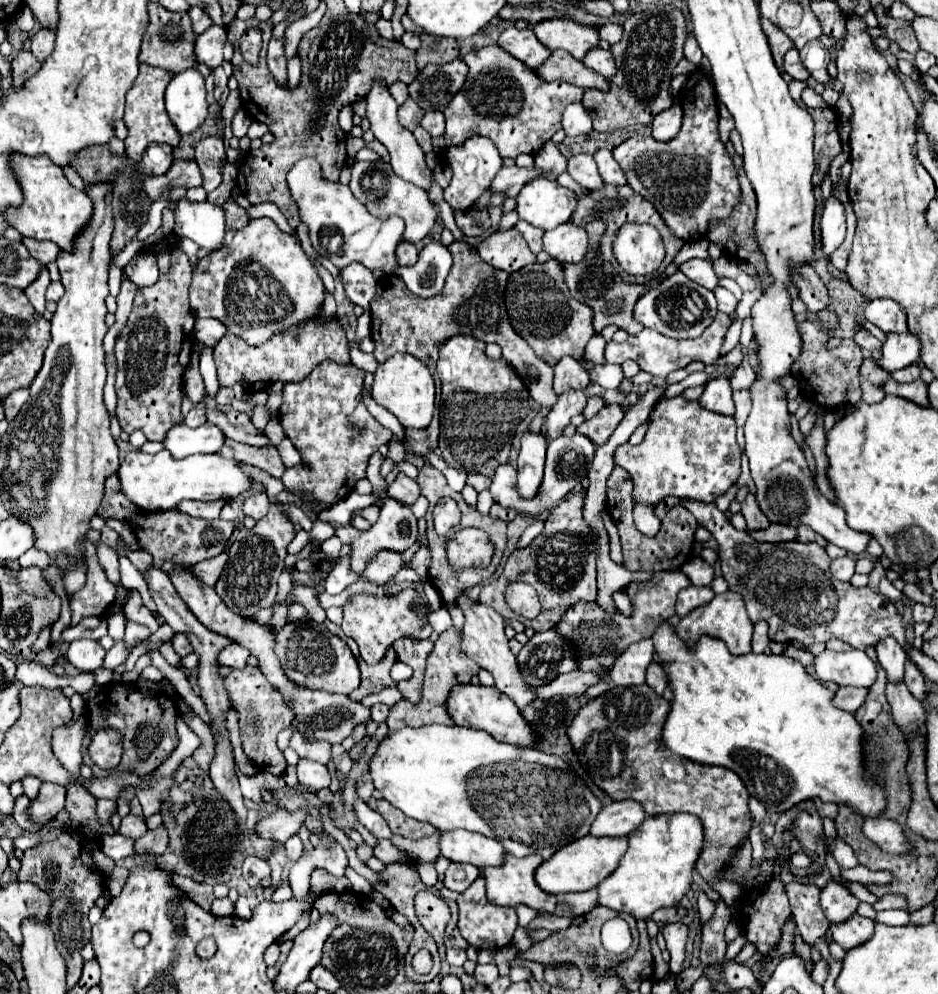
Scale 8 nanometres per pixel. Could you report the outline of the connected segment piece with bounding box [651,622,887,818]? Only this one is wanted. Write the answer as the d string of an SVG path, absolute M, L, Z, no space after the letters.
M667 622L657 628L651 640L665 662L663 668L675 692L673 708L663 728L663 742L671 752L699 764L723 766L737 772L749 794L757 798L769 814L783 814L803 800L821 798L823 802L849 804L865 818L881 816L887 806L887 796L877 780L865 778L861 752L863 728L859 728L855 714L835 708L833 692L809 676L797 660L753 652L733 656L721 640L709 636L703 636L693 650Z

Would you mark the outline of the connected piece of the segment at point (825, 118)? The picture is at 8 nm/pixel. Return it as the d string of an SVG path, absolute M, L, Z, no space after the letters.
M815 108L809 110L815 120L814 156L816 169L812 177L813 186L819 186L829 170L829 164L837 154L841 154L842 142L839 138L839 116L835 108Z

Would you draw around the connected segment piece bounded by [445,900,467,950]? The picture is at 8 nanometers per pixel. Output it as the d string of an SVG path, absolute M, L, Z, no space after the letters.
M446 900L446 903L449 908L451 908L451 920L449 920L447 932L445 932L445 946L447 946L447 948L467 950L467 942L461 938L461 934L459 934L459 930L457 930L457 904L452 900Z

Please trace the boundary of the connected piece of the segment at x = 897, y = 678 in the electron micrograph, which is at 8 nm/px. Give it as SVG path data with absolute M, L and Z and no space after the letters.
M885 638L877 644L877 662L887 672L889 682L901 682L903 680L903 666L905 666L907 654L893 638Z

